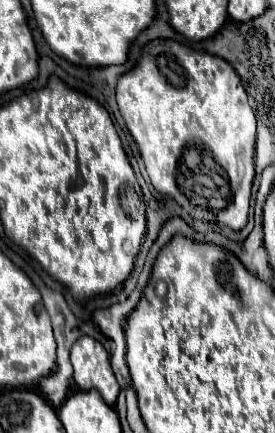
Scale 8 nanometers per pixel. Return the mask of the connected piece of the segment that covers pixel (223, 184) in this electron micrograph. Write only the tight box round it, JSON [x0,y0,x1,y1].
[115,38,255,230]

